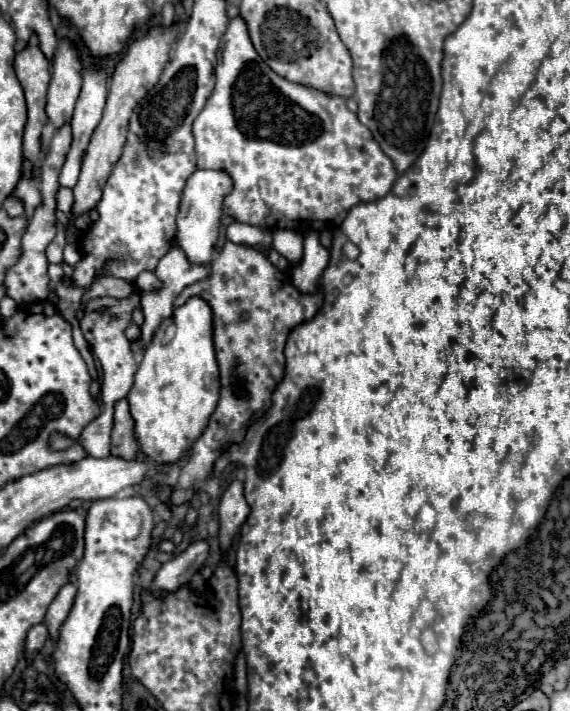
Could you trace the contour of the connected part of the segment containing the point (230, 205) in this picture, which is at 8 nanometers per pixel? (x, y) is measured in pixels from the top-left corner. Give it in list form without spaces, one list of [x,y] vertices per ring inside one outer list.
[[[238,16],[228,22],[222,38],[226,42],[220,48],[220,58],[214,68],[216,86],[194,120],[192,134],[196,140],[198,168],[228,172],[234,182],[232,192],[224,198],[224,214],[272,232],[282,228],[336,230],[354,204],[372,202],[390,192],[398,176],[394,164],[384,156],[376,140],[372,140],[372,132],[346,108],[344,98],[290,82],[272,72],[252,48],[246,24]]]

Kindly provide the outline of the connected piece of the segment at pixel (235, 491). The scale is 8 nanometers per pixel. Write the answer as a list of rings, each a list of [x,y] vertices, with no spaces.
[[[232,482],[228,486],[228,490],[224,492],[222,500],[220,500],[220,546],[222,550],[230,548],[230,542],[236,534],[236,530],[242,526],[242,522],[246,520],[250,512],[250,506],[244,500],[244,492],[242,492],[242,482]]]

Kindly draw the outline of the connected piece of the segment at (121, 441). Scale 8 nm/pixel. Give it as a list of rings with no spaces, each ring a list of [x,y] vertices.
[[[120,400],[114,408],[114,428],[112,428],[112,446],[110,454],[122,458],[122,460],[134,460],[138,454],[138,444],[132,436],[134,420],[128,412],[128,402]]]

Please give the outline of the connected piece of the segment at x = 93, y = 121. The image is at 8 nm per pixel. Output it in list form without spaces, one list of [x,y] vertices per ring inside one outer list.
[[[94,68],[84,72],[82,92],[76,102],[76,110],[72,116],[72,144],[66,154],[64,166],[60,170],[60,186],[72,188],[80,174],[82,156],[88,148],[88,142],[102,118],[102,110],[106,104],[106,74]]]

